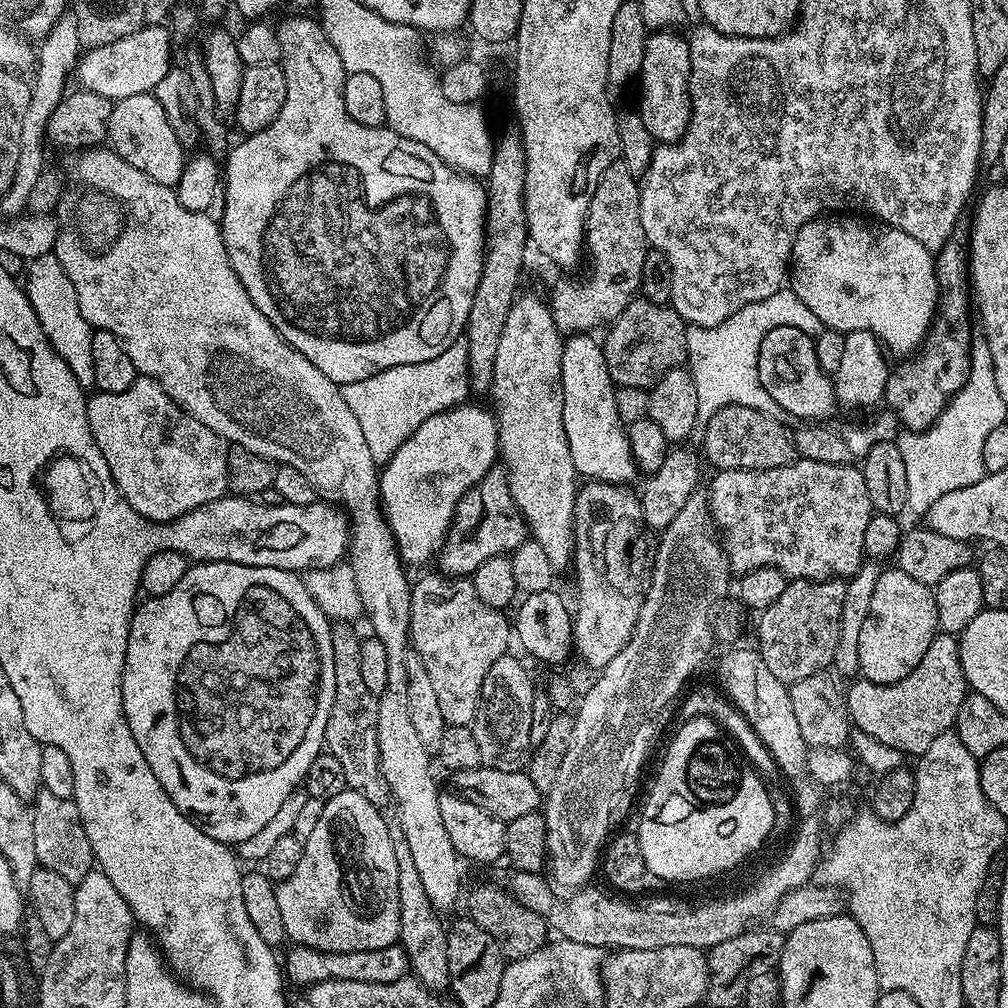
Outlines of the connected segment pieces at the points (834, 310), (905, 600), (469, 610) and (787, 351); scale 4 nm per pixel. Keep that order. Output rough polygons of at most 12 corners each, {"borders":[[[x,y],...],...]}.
{"borders":[[[856,214],[800,227],[790,290],[900,358],[941,294],[933,252]],[[881,571],[858,634],[859,675],[893,684],[938,631],[936,593]],[[471,579],[411,585],[410,644],[442,718],[471,725],[510,620]],[[794,326],[762,338],[758,378],[800,422],[838,408],[815,339]]]}

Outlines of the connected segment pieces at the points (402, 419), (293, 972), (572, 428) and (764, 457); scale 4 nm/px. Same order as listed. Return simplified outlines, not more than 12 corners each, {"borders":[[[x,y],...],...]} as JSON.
{"borders":[[[466,343],[343,385],[377,465],[469,399]],[[400,943],[382,950],[289,947],[282,972],[307,990],[318,982],[405,979]],[[564,340],[562,422],[581,477],[638,476],[601,341]],[[731,404],[704,425],[716,470],[774,470],[797,459],[773,416]]]}

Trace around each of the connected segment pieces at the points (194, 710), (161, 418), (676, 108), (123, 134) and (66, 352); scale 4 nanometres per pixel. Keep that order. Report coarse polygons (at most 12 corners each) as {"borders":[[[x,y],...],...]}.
{"borders":[[[193,563],[132,613],[126,722],[239,846],[325,747],[333,621]],[[153,376],[87,397],[122,498],[164,524],[229,491],[229,445]],[[649,35],[638,77],[642,126],[675,144],[692,117],[690,46]],[[143,92],[115,101],[106,140],[154,181],[186,163],[165,110]],[[52,252],[27,261],[22,287],[42,334],[86,390],[94,329]]]}

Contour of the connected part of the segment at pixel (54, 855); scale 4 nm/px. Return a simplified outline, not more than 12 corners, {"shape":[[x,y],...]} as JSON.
{"shape":[[73,799],[31,805],[39,867],[75,886],[94,870]]}

